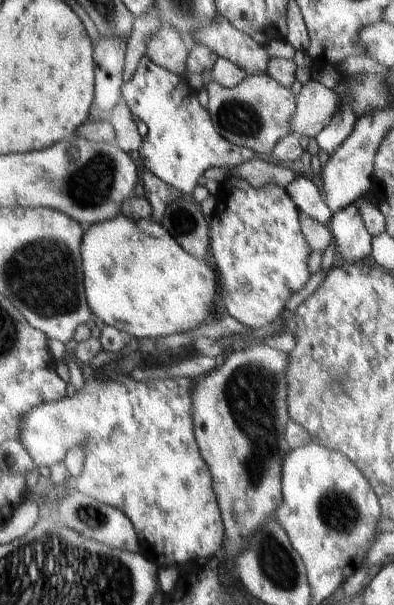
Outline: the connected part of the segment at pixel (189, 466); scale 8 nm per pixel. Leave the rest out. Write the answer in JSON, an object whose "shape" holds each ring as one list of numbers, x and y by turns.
{"shape":[[118,373,115,378,90,377,72,397,32,407,20,423,20,443,37,467,51,468,64,461,76,445,86,447,84,469,75,480,79,493,118,507,134,525,140,553,157,568,180,568,192,559,214,557,222,545,224,525,211,487,211,476,192,431,191,381,184,377,140,381]]}

